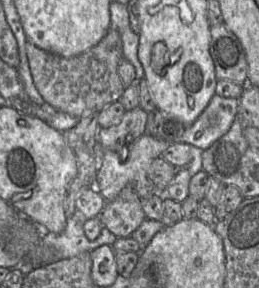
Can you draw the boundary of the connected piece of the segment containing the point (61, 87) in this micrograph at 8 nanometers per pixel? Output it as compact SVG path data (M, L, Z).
M109 29L95 46L75 57L64 58L48 53L28 40L25 49L37 91L44 102L57 111L74 117L99 112L109 104L119 101L124 92L125 86L118 74L118 65L124 58L122 40L119 32L114 29Z

